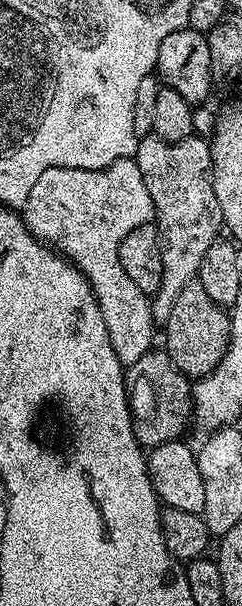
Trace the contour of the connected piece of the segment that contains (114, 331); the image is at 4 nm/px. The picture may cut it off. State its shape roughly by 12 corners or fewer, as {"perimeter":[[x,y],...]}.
{"perimeter":[[135,157],[46,168],[24,226],[84,275],[114,350],[151,350],[120,241],[153,221]]}

